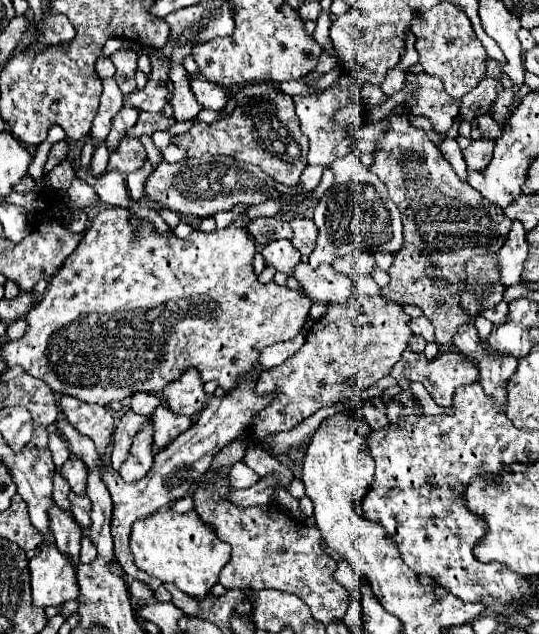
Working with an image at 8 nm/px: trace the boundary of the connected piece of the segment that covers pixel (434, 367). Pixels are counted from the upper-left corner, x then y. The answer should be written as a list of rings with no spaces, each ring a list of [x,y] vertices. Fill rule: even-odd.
[[[407,349],[401,355],[401,359],[395,363],[395,367],[391,369],[391,377],[423,383],[425,389],[429,391],[429,395],[435,399],[437,405],[449,407],[449,405],[453,405],[453,393],[455,393],[457,387],[471,385],[471,383],[477,383],[479,381],[479,369],[477,369],[477,365],[471,363],[471,361],[463,361],[459,355],[461,353],[449,349],[449,351],[441,353],[441,355],[437,355],[433,361],[427,361],[423,353],[413,353],[413,351]]]

